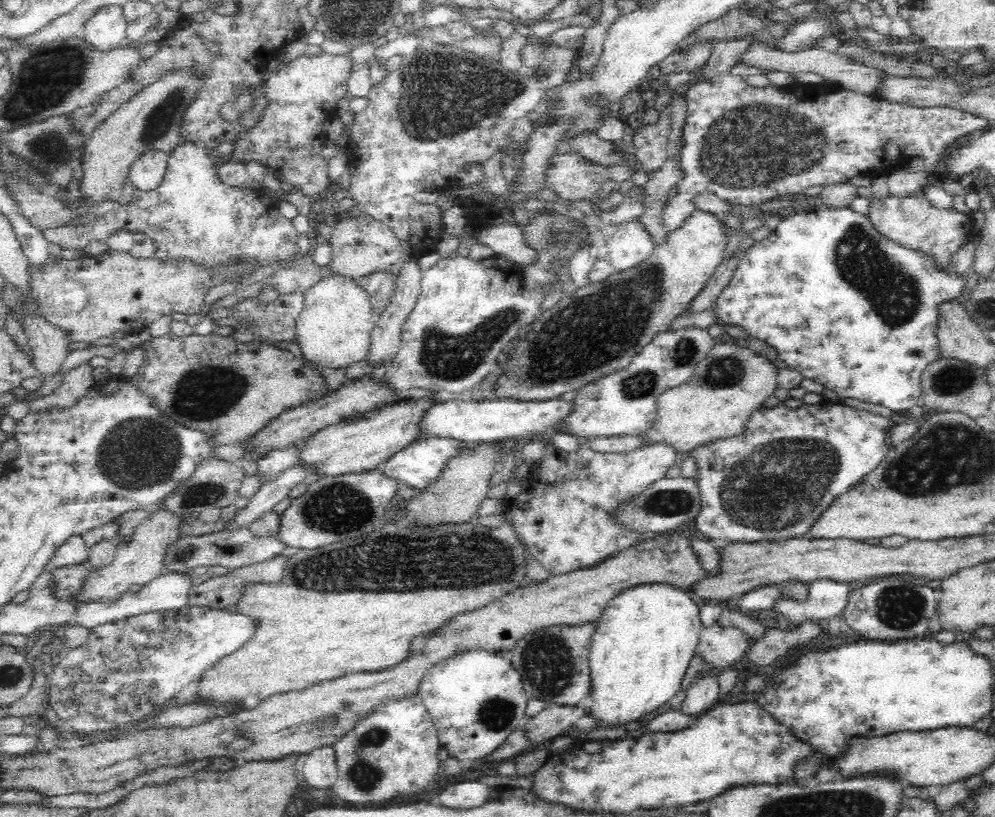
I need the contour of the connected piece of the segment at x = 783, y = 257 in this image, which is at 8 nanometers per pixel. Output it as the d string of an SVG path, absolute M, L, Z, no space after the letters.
M817 203L810 210L804 212L785 213L781 215L781 222L770 231L767 238L756 244L752 252L738 265L729 285L720 292L714 304L714 311L720 322L728 326L740 326L749 334L750 338L764 340L777 350L777 356L786 362L787 366L797 369L803 378L810 378L819 382L827 391L835 391L842 399L853 398L859 401L882 405L896 412L909 410L915 405L923 404L920 376L930 362L939 357L939 342L937 332L939 327L939 308L950 301L962 302L976 283L973 271L966 270L963 274L950 270L948 265L938 263L932 255L920 249L906 248L903 244L890 240L880 232L868 218L868 215L855 212L849 206L834 208L828 204Z

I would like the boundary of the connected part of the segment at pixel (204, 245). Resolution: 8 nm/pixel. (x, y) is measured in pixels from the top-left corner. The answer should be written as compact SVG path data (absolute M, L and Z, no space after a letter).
M186 140L177 145L169 152L166 166L166 173L157 188L136 190L127 204L102 200L99 205L94 205L92 210L83 216L85 222L91 226L89 231L72 225L43 230L43 235L61 249L82 250L90 242L105 242L116 231L145 232L155 241L157 246L155 257L158 259L182 257L192 259L200 265L226 263L235 257L246 257L250 261L264 261L269 257L287 260L298 252L296 243L298 233L292 227L292 223L278 210L279 201L270 195L259 194L250 189L238 190L226 185L218 175L218 161L212 158L202 142Z

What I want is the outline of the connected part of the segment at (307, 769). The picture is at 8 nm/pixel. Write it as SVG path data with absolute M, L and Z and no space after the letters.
M333 745L314 749L307 754L302 778L316 788L329 788L336 782L337 762Z

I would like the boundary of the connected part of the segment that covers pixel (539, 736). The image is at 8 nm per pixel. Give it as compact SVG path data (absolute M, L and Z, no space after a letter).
M545 704L537 715L530 718L528 731L530 731L531 742L542 742L560 737L574 726L578 718L586 714L588 712L578 705Z

